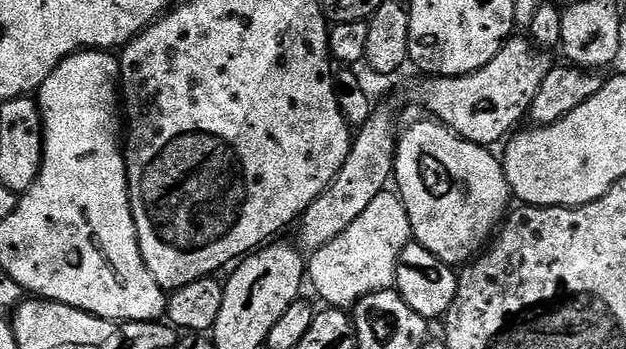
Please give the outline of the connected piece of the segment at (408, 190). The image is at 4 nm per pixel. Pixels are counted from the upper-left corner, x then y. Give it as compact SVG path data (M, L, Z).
M425 118L403 131L401 128L397 136L392 178L395 184L398 182L396 194L408 213L413 242L424 245L424 249L440 257L440 261L451 265L466 265L487 246L500 221L507 218L508 208L511 206L509 203L512 203L510 186L502 168L501 158L497 154L494 156L494 151L489 146L464 140L453 129L435 118Z

